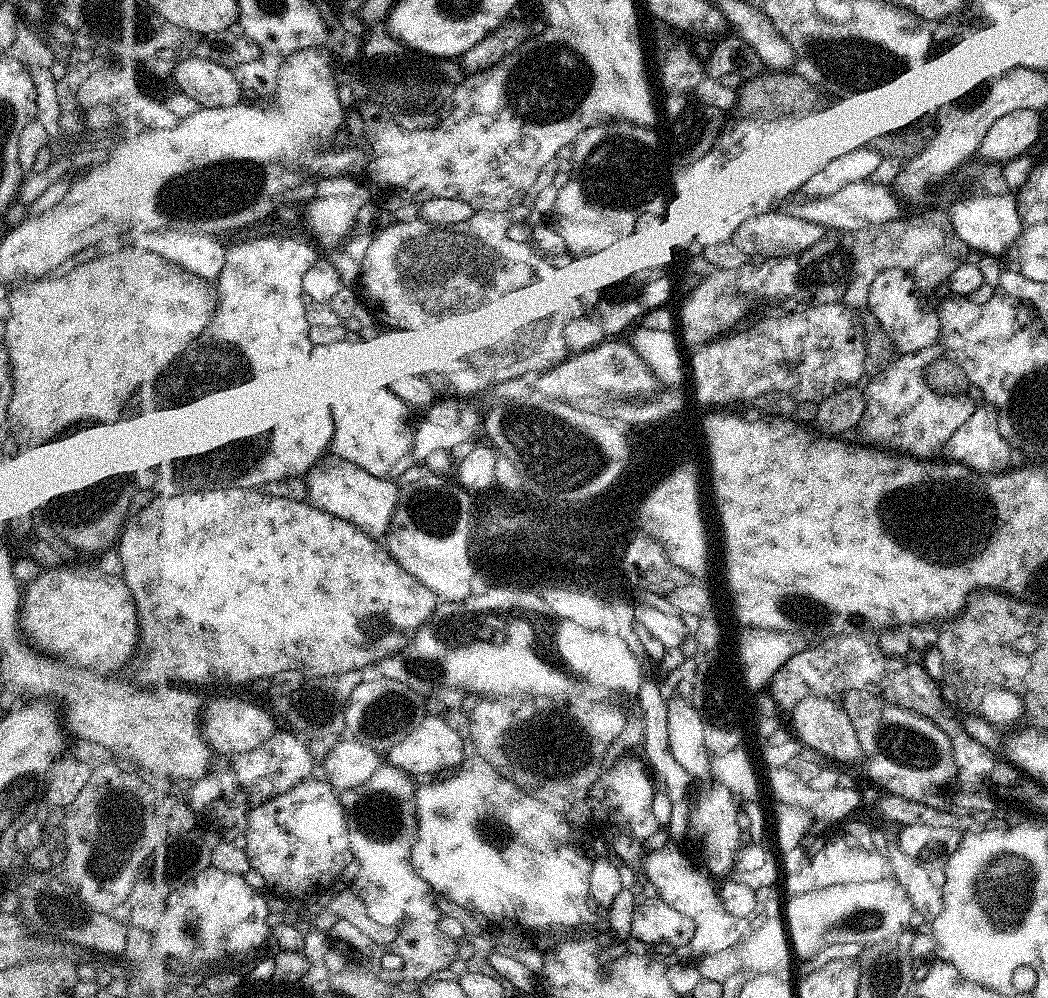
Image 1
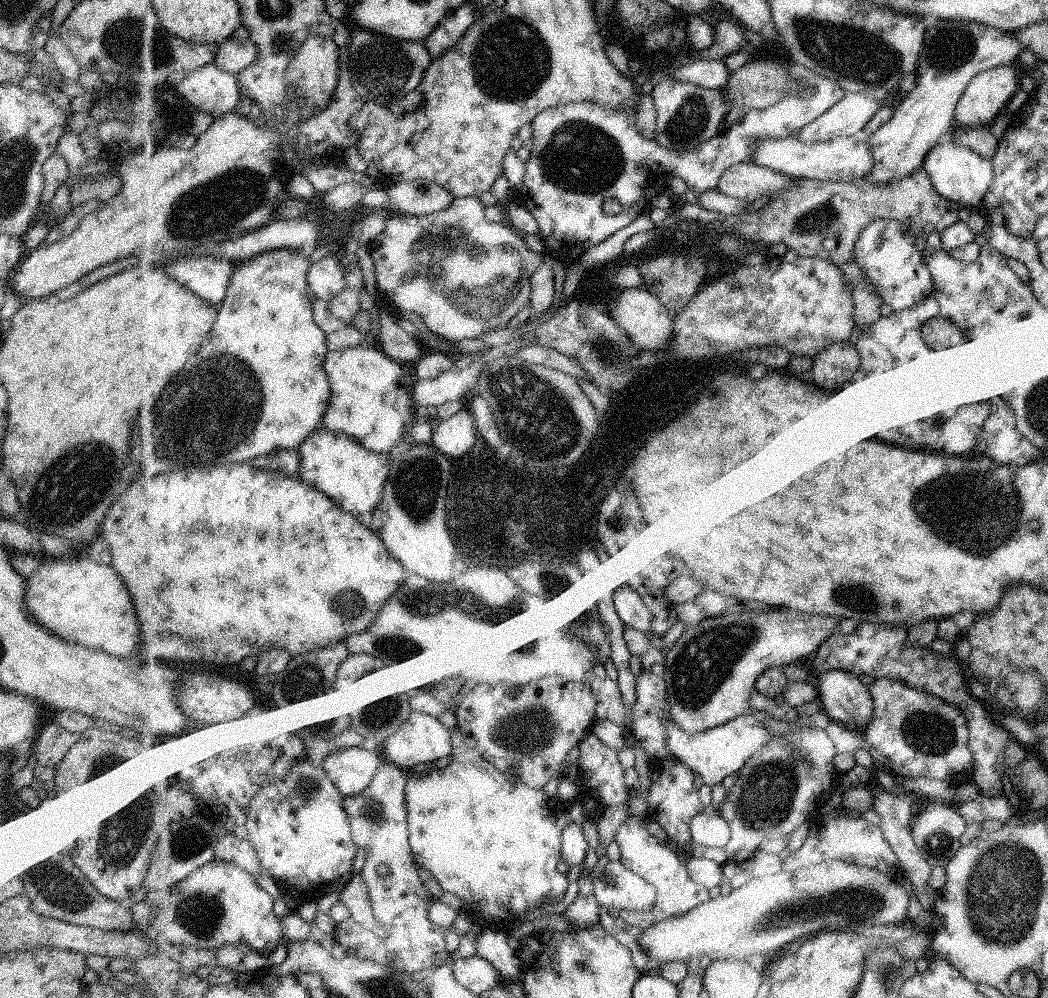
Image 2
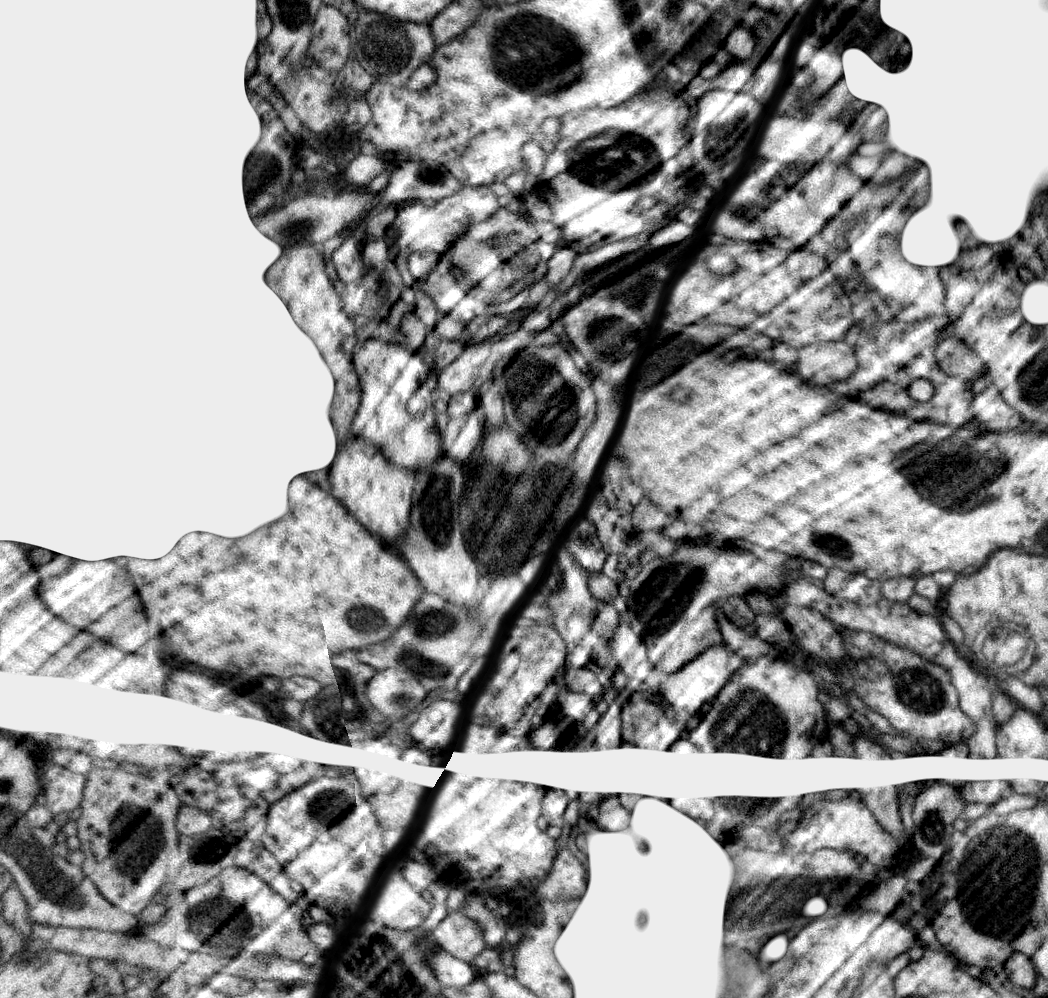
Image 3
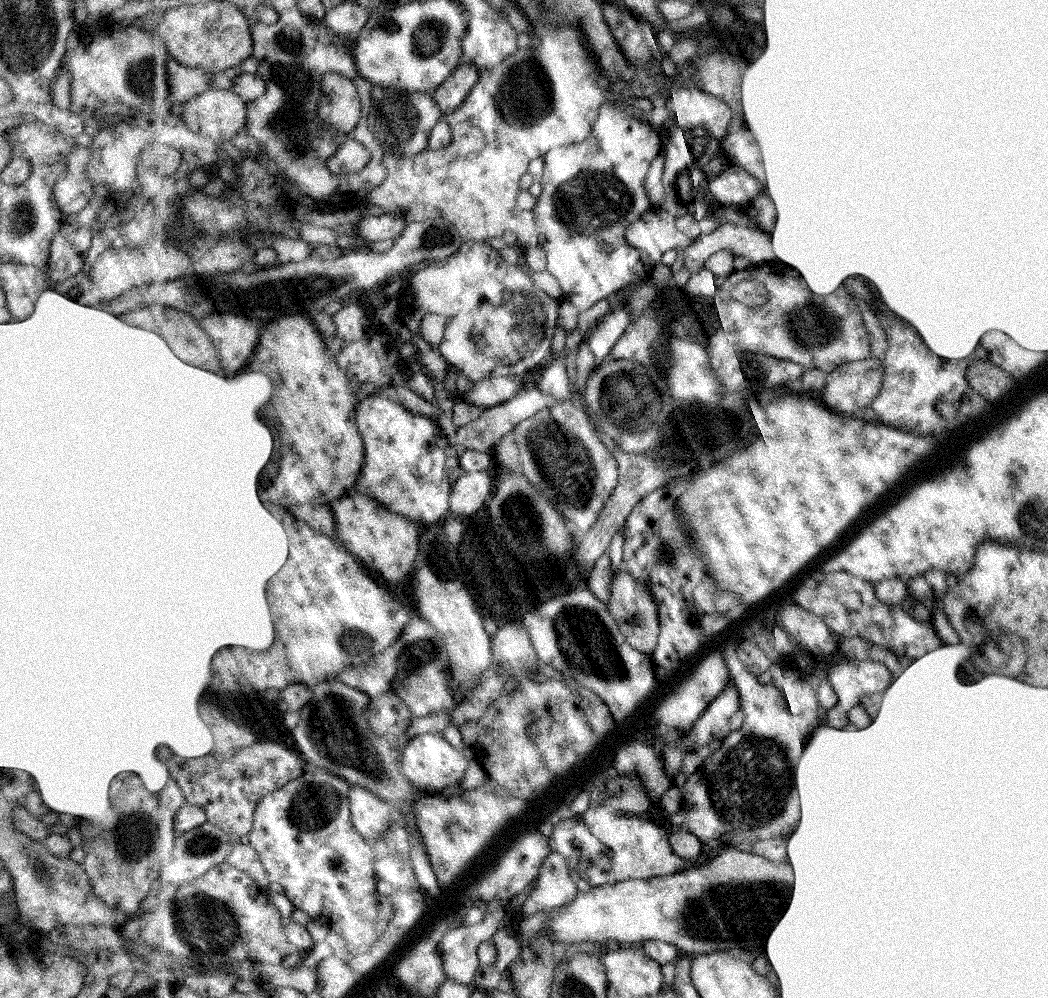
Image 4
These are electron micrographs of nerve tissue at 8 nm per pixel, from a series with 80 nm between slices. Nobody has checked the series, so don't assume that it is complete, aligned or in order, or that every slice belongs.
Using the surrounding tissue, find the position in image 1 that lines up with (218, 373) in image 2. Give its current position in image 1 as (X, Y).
(215, 359)

